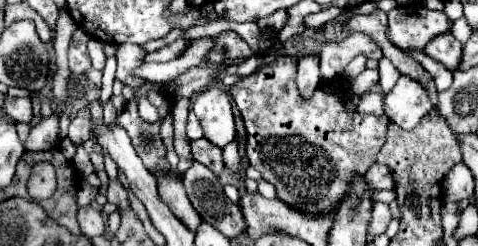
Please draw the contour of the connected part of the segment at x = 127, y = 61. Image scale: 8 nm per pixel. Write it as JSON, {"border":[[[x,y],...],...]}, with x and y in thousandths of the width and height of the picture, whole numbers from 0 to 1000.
{"border":[[[262,179],[245,195],[245,317],[266,341],[278,374],[291,374],[308,325],[278,309],[278,285],[287,268],[303,260],[303,203],[299,187],[278,187],[278,179]]]}

